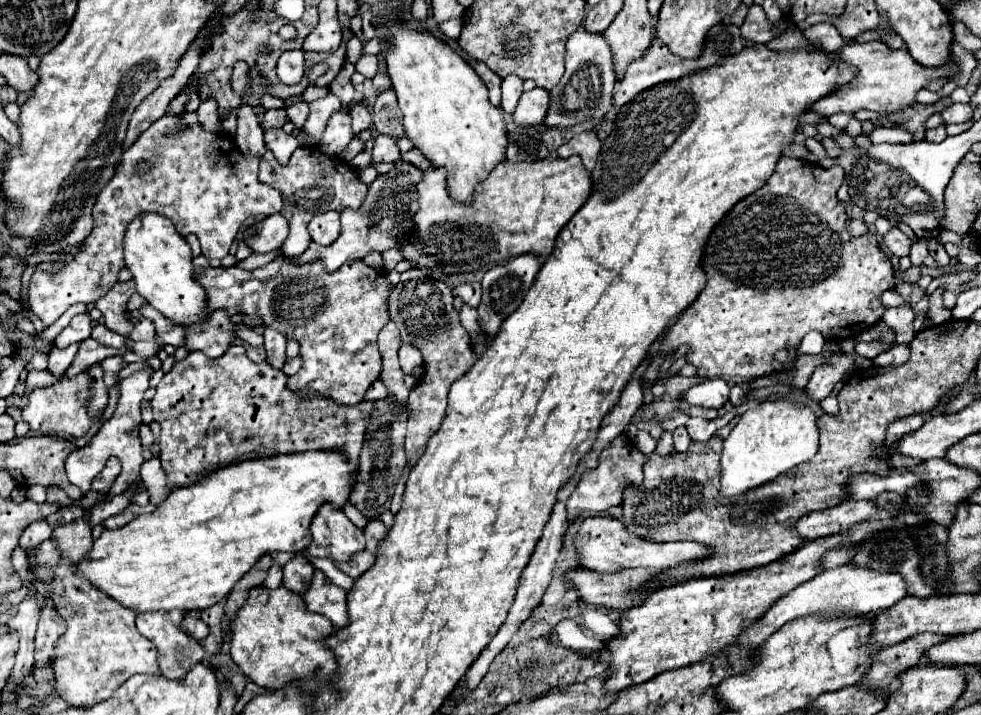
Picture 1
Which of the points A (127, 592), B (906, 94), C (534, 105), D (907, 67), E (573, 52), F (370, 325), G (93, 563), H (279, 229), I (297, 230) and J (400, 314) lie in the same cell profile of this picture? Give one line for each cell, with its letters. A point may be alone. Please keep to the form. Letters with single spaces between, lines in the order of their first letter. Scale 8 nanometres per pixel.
A G
B D
C
E
F
H
I
J

